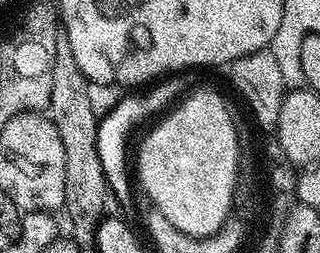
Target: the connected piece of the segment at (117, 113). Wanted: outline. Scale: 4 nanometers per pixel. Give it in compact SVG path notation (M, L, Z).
M180 72L152 85L145 94L131 94L121 99L105 116L100 117L97 132L97 150L101 158L101 166L106 176L108 191L116 198L118 204L125 210L133 206L133 196L131 194L131 174L127 172L127 140L133 128L143 120L151 117L155 112L160 113L177 94L182 95L189 87L194 76L189 72Z

